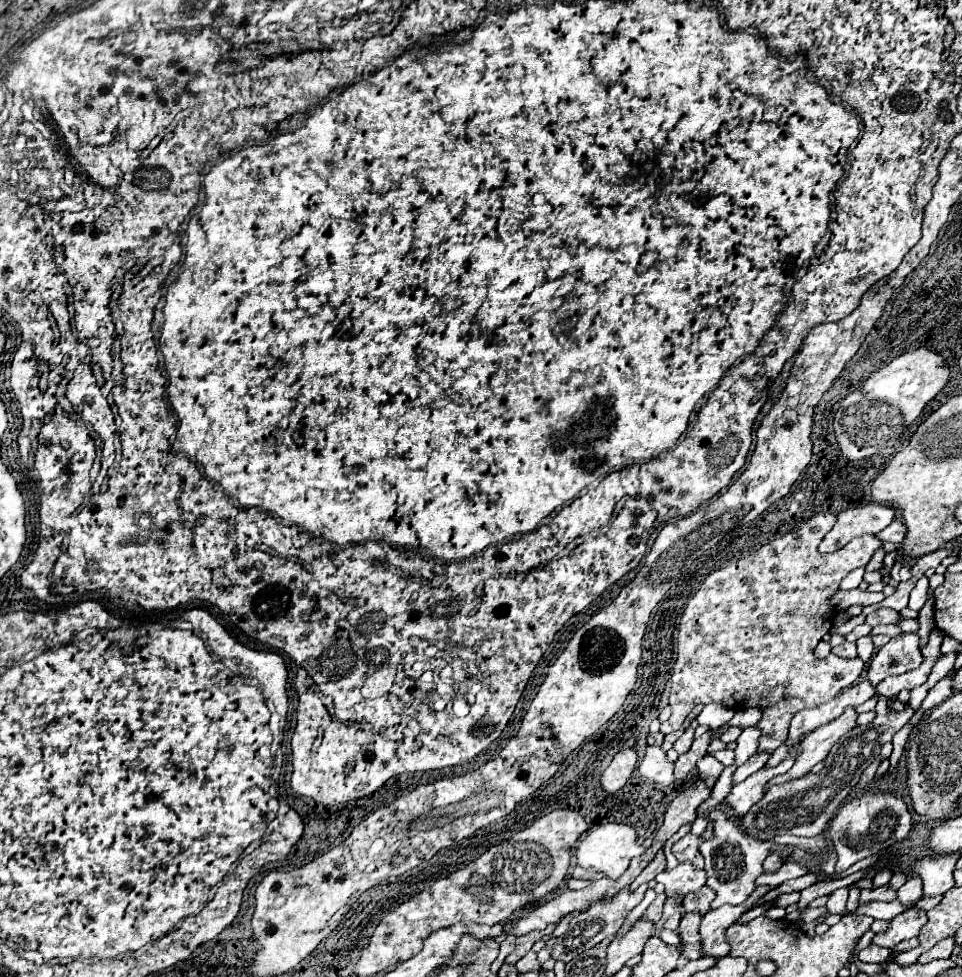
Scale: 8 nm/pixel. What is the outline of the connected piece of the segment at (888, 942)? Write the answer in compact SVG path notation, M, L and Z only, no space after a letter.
M908 909L906 913L900 913L898 917L894 917L890 921L890 927L886 933L876 933L872 943L892 949L896 943L916 937L920 933L922 925L926 923L926 919L928 917L922 909Z

